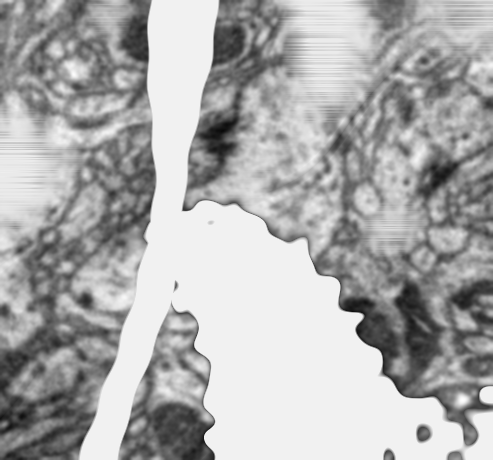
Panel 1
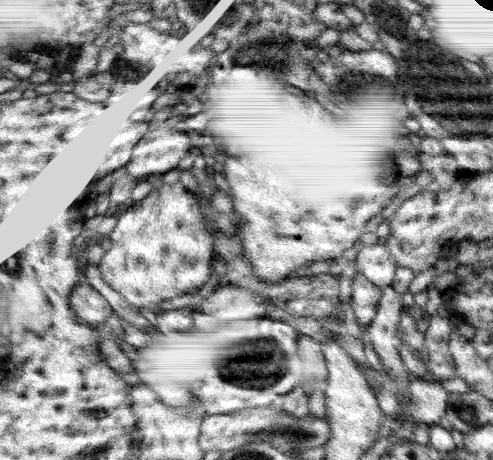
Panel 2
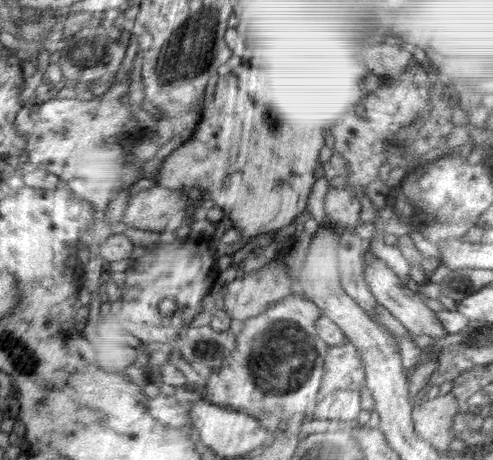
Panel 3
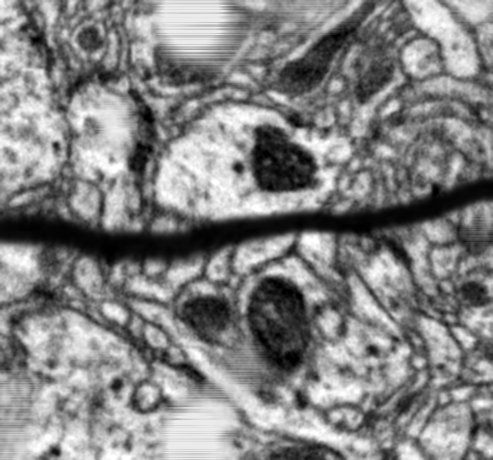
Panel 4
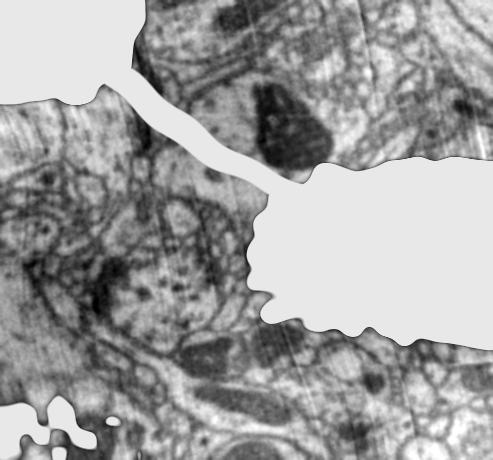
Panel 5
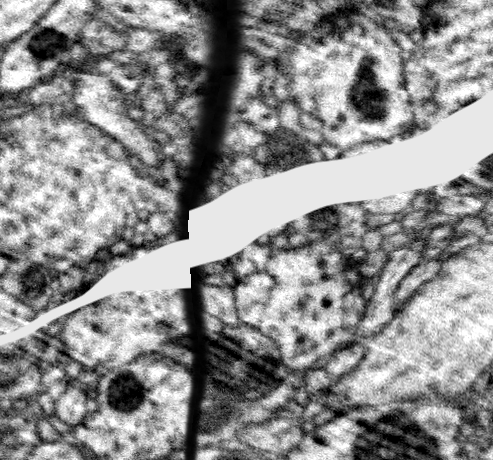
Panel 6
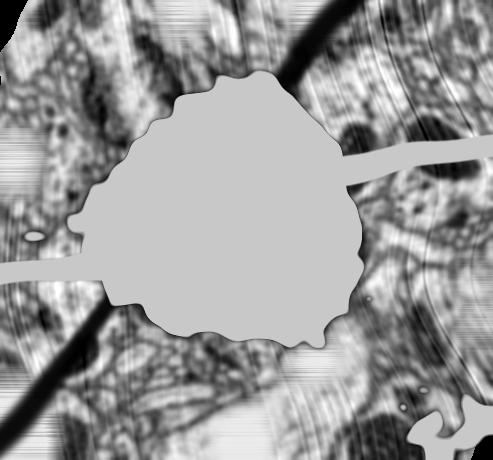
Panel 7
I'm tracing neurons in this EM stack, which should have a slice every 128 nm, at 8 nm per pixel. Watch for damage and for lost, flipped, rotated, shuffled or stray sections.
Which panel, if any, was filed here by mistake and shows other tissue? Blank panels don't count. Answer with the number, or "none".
none

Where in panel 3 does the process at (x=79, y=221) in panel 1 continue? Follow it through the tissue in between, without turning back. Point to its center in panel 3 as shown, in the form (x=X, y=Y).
(x=158, y=210)

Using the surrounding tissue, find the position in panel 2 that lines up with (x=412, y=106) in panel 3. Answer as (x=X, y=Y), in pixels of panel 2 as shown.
(x=490, y=203)

